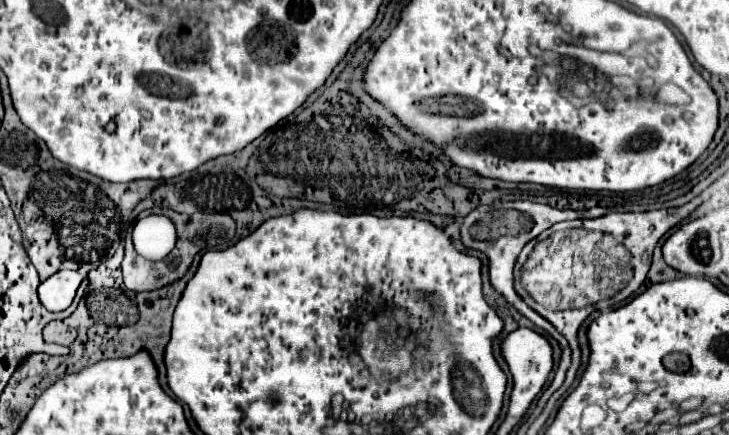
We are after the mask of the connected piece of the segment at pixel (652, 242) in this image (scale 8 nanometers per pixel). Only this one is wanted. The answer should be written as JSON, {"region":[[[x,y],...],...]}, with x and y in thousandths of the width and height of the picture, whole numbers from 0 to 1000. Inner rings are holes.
{"region":[[[955,455],[933,478],[919,478],[919,483],[894,483],[894,487],[861,487],[861,492],[831,492],[826,501],[812,501],[812,506],[798,506],[801,524],[804,529],[823,529],[823,533],[831,533],[831,538],[840,538],[845,547],[848,561],[856,561],[856,570],[864,579],[864,602],[867,602],[867,616],[870,616],[870,634],[867,644],[859,653],[856,662],[856,685],[861,685],[867,671],[872,671],[878,662],[878,653],[883,648],[889,621],[892,621],[892,598],[894,598],[894,575],[897,566],[903,561],[903,552],[922,524],[927,520],[930,510],[936,510],[938,501],[944,501],[952,478],[960,469],[963,460]]]}

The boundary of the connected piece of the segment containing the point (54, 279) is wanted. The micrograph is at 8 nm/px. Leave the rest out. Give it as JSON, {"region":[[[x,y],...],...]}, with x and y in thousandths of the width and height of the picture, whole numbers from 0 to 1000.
{"region":[[[82,621],[82,625],[77,625],[74,634],[69,634],[66,644],[60,644],[52,657],[55,699],[66,717],[91,713],[99,699],[112,639],[115,634],[110,625],[104,625],[104,621]]]}

